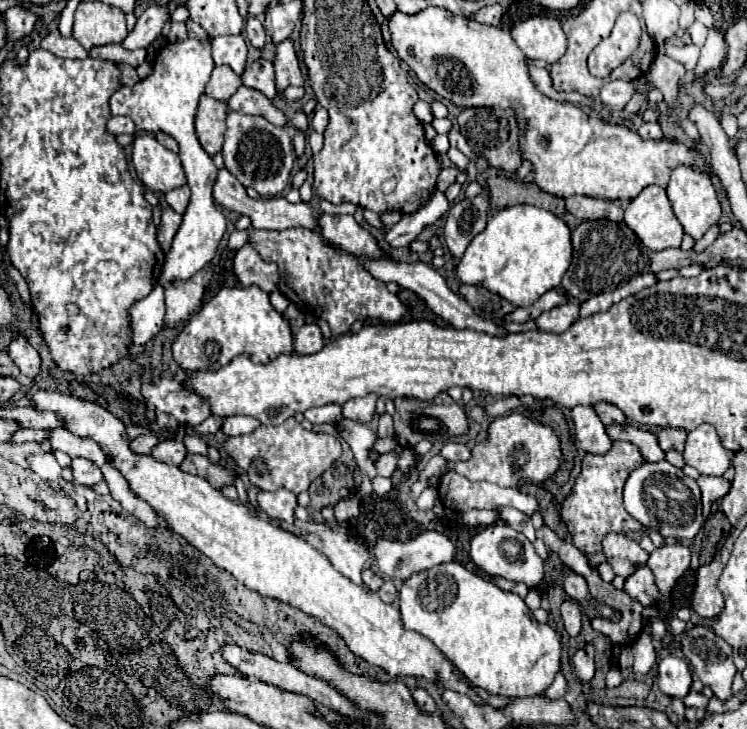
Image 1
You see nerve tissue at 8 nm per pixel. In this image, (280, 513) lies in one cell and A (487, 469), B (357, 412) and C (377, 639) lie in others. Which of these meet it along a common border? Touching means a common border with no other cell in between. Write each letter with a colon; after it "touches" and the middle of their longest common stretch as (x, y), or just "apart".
A: apart
B: apart
C: touches (272, 520)

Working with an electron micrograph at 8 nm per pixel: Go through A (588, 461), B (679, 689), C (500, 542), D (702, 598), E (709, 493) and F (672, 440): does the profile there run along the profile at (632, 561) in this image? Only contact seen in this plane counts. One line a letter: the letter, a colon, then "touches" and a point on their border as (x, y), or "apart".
A: touches (607, 534)
B: apart
C: apart
D: apart
E: apart
F: apart

